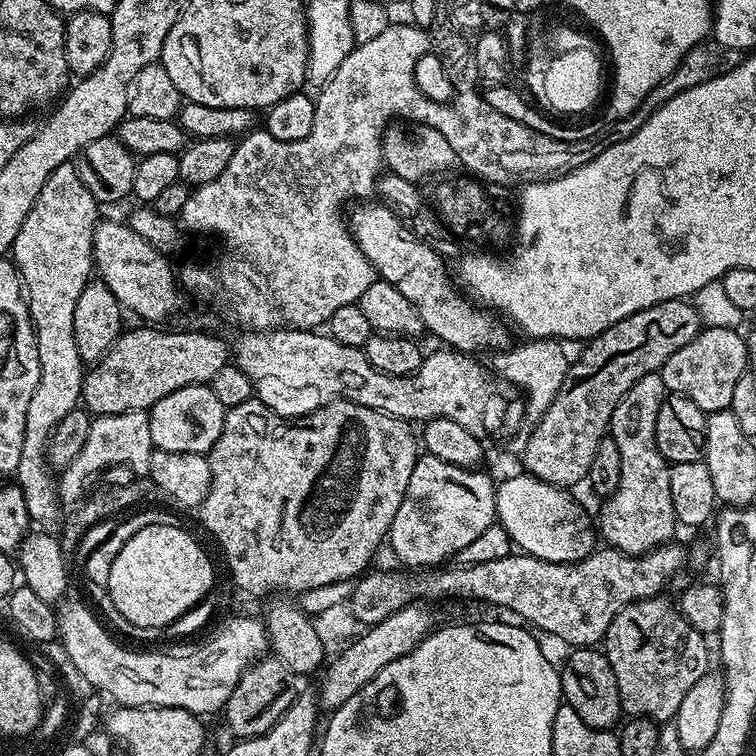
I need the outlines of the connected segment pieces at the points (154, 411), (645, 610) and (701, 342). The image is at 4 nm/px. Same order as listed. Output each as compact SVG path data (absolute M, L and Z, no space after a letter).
M208 384L182 386L182 390L174 390L174 394L158 398L158 402L147 409L153 449L161 448L182 454L208 453L214 442L218 442L218 434L222 434L225 411L222 402L218 402L218 397Z
M661 594L651 596L645 600L636 600L630 606L626 606L616 615L614 622L610 622L608 633L604 635L602 641L602 651L605 658L610 662L610 670L614 670L614 682L618 684L618 694L620 695L620 707L629 717L643 718L646 720L654 720L657 722L668 722L673 719L678 710L678 706L682 706L682 698L686 698L690 686L694 686L694 682L698 682L698 678L702 678L709 671L708 668L708 648L704 645L706 636L703 632L699 632L686 620L680 609L671 600L667 600L667 595Z
M701 327L700 333L693 340L686 342L686 346L674 350L674 354L670 354L670 358L666 358L666 362L661 366L659 374L665 389L673 396L690 398L690 402L694 402L694 406L698 406L705 414L729 411L734 398L734 386L738 386L738 378L742 378L742 374L750 368L748 344L740 334L734 328Z

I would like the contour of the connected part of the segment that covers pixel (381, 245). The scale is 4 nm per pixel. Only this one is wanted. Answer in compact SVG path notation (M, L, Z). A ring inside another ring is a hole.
M356 202L351 205L346 221L357 247L373 265L377 277L390 282L390 286L397 288L402 298L418 310L418 318L422 318L425 329L444 343L441 345L469 354L493 354L505 351L513 343L509 325L499 315L477 306L448 285L445 257L418 239L399 215L379 202Z

